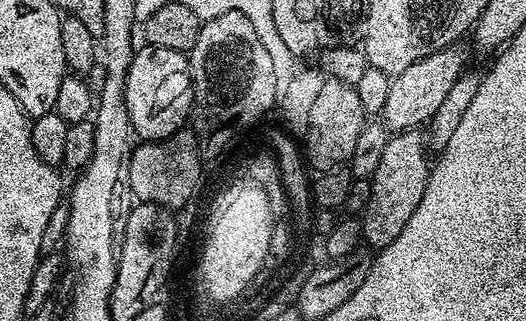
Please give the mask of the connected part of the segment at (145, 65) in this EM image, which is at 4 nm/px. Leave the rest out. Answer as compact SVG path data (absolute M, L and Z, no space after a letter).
M144 44L134 50L127 69L123 98L129 111L136 138L143 141L164 141L184 128L193 109L195 85L191 81L191 62L187 53L169 51L169 47Z

